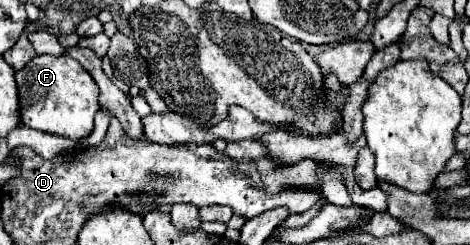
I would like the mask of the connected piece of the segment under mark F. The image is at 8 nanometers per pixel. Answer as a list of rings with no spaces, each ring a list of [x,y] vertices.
[[[38,55],[24,69],[16,71],[16,87],[20,101],[20,123],[50,135],[84,139],[92,133],[94,115],[98,113],[98,85],[90,73],[70,55]]]

